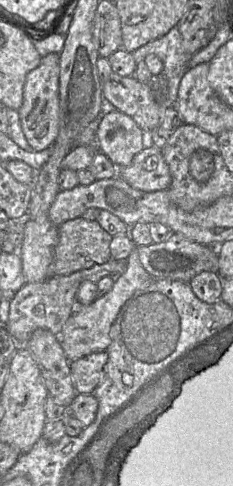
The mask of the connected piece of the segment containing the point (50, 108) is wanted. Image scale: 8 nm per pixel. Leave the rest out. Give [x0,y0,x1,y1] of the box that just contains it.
[18,53,60,151]

